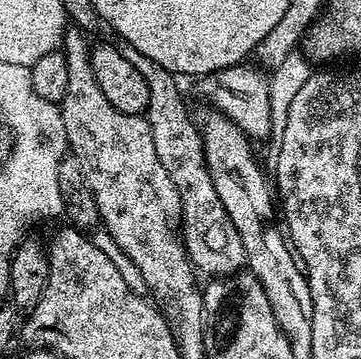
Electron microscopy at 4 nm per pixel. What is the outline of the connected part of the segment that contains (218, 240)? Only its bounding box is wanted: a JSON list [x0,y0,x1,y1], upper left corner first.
[121,43,246,277]

